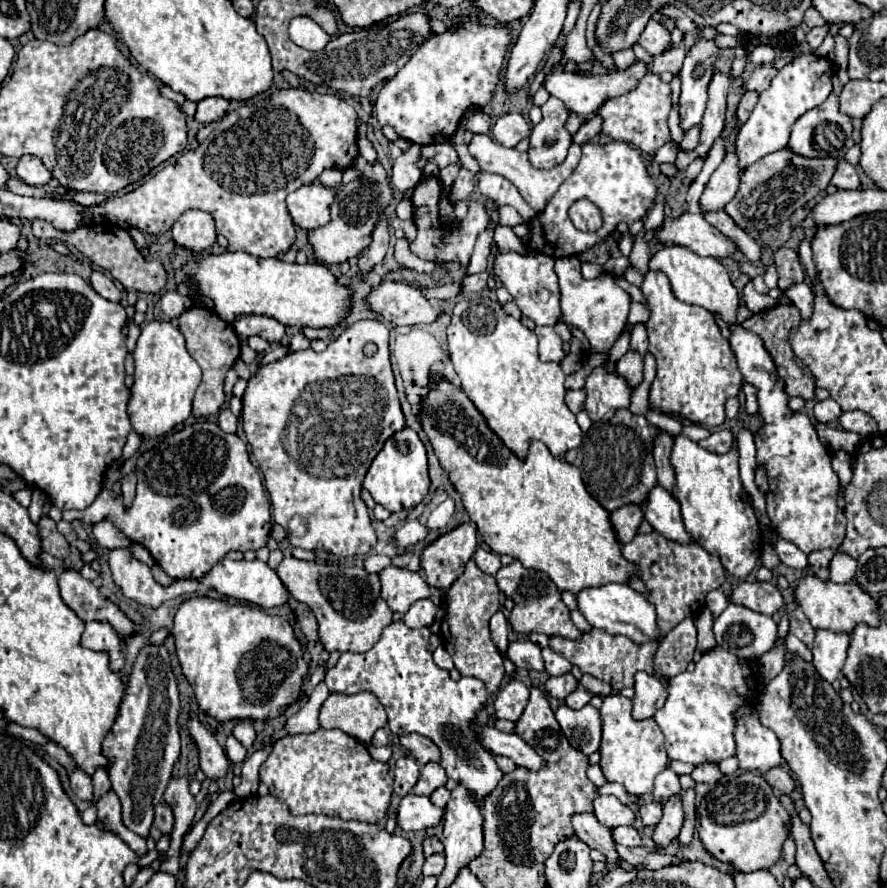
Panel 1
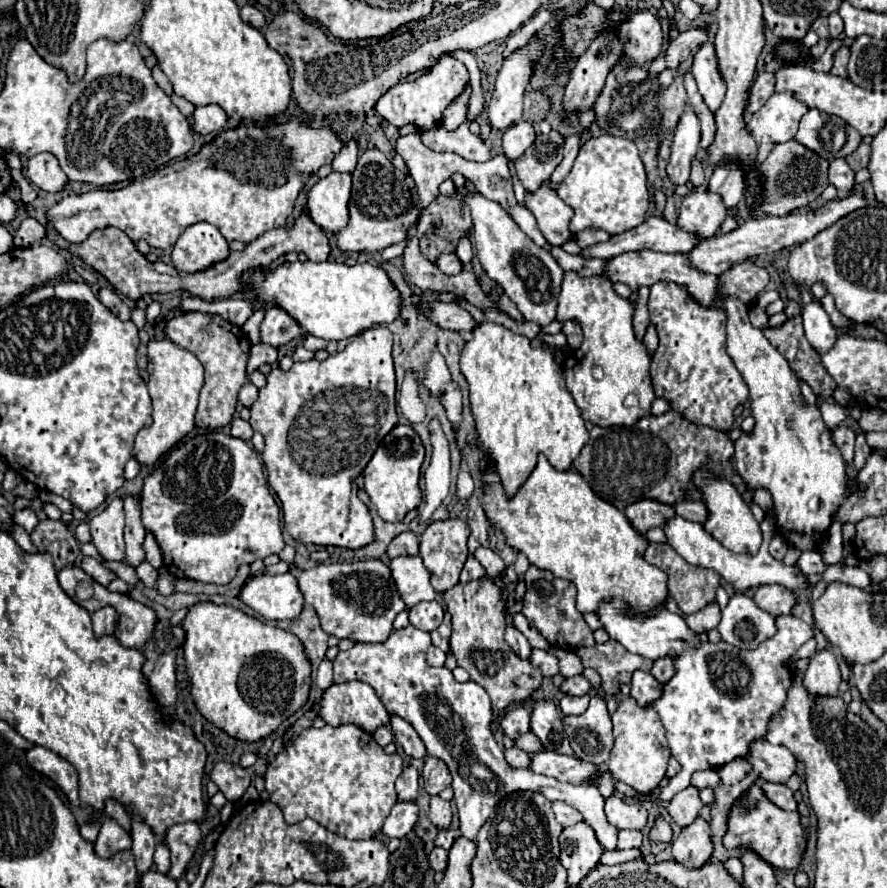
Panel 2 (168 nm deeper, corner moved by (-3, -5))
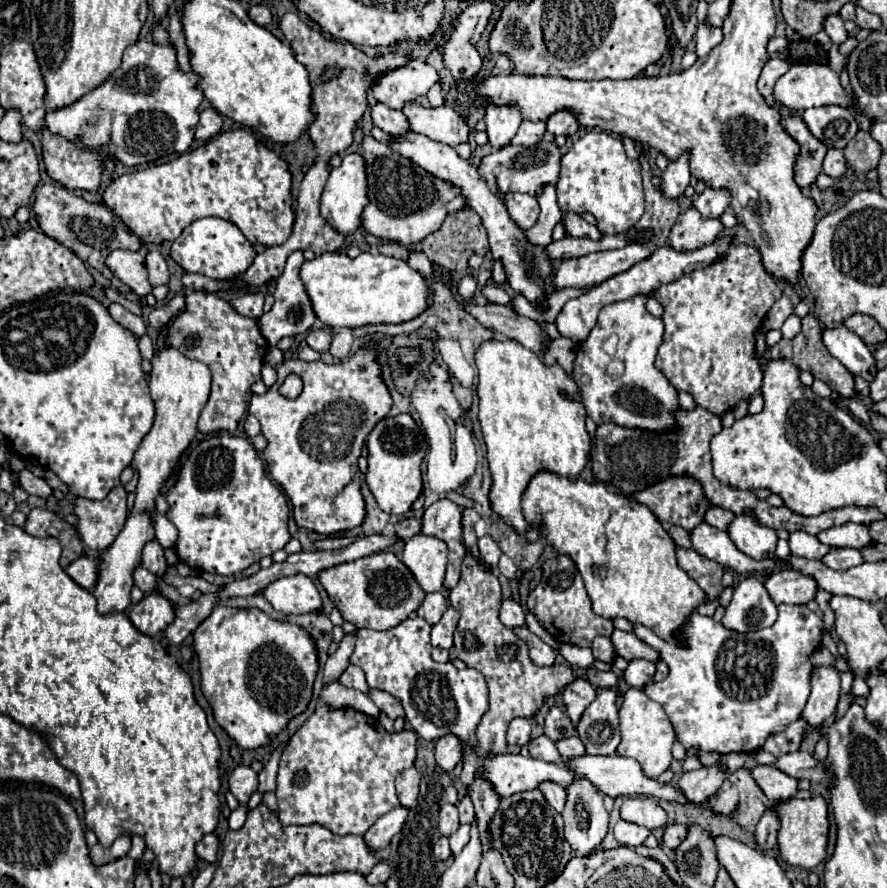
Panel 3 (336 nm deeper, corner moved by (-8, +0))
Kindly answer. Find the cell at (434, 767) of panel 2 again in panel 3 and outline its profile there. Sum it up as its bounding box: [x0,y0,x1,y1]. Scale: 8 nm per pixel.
[436,737,460,773]

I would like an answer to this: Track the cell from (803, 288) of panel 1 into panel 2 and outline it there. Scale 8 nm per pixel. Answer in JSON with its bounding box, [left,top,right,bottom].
[803,300,837,354]

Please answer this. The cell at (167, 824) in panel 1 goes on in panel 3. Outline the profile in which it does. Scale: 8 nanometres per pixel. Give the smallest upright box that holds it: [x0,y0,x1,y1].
[196,833,218,863]

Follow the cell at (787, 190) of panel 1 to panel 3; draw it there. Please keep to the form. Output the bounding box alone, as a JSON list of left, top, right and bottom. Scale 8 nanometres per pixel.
[782,115,826,189]

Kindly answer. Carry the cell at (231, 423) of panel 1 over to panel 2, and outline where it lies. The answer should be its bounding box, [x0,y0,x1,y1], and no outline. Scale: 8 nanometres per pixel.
[231,418,253,442]

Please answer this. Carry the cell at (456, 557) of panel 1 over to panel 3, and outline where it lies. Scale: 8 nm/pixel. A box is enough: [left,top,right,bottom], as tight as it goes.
[422,499,466,589]

